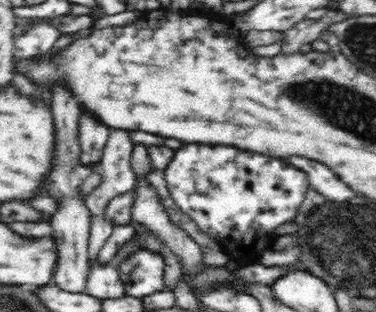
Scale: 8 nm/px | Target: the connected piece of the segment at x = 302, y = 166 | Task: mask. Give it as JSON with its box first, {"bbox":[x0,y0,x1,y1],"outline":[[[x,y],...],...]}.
{"bbox":[288,157,354,203],"outline":[[[292,157],[288,163],[307,175],[309,189],[320,193],[326,202],[344,203],[354,195],[350,187],[346,187],[342,180],[322,163],[315,163],[302,157]]]}

